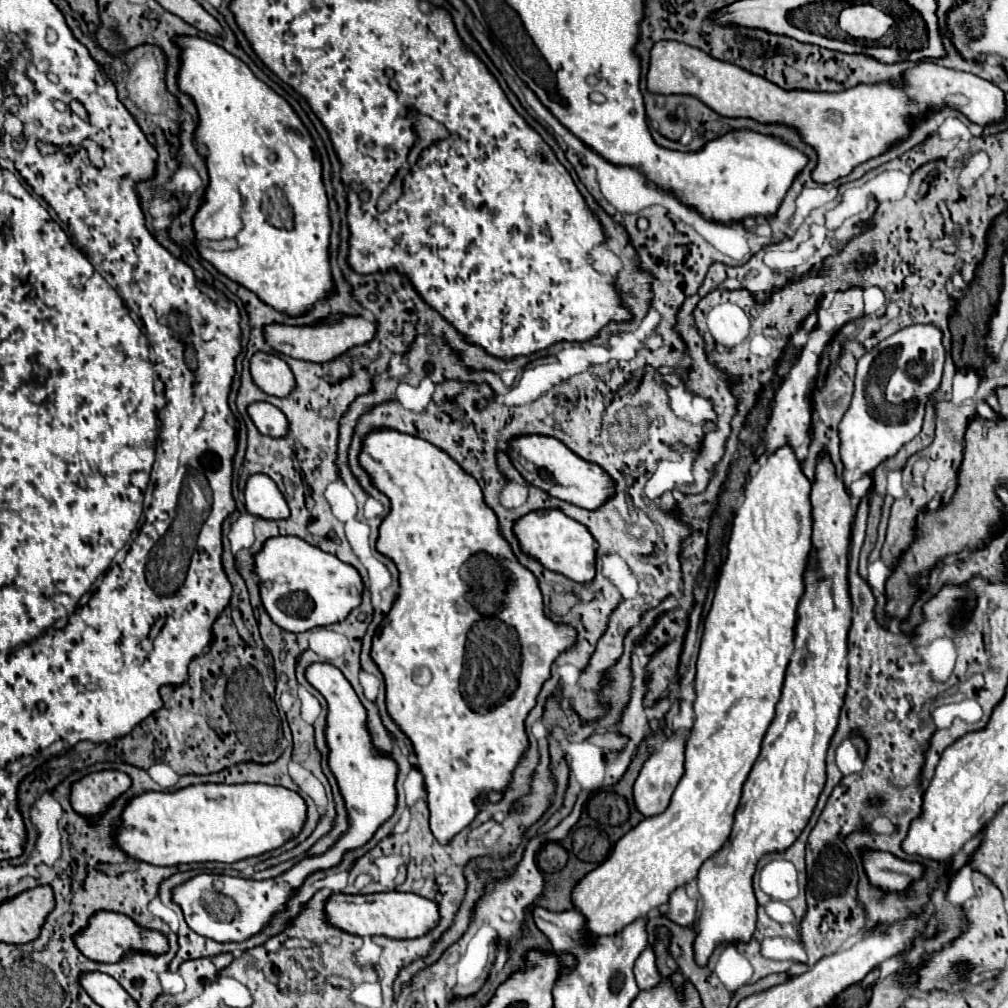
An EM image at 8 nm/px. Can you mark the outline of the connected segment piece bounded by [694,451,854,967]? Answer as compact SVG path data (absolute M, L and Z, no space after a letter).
M822 451L822 457L818 457L816 461L810 503L812 503L812 517L814 517L812 549L810 549L810 561L806 565L806 573L802 575L804 595L798 605L798 621L794 629L794 653L786 669L782 697L776 705L776 717L770 723L770 729L766 731L758 761L754 763L754 769L750 771L750 777L742 787L742 799L736 809L732 833L726 839L726 845L722 845L722 849L716 851L700 867L696 879L704 907L696 921L698 935L694 941L694 951L696 951L696 963L702 967L706 965L716 945L748 941L752 937L754 923L756 923L756 897L752 889L756 863L764 853L784 851L796 841L796 837L806 827L814 811L814 805L818 801L818 795L826 783L826 751L832 733L838 725L838 713L846 693L846 673L848 673L846 637L852 621L852 605L850 605L850 591L848 591L848 549L850 549L850 529L854 521L848 491L844 487L844 481L838 477L832 459L826 457L826 451Z

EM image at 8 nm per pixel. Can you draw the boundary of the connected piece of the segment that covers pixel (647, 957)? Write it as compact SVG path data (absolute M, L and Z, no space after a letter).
M644 949L634 963L634 977L640 989L650 989L660 981L660 973L654 963L654 951Z

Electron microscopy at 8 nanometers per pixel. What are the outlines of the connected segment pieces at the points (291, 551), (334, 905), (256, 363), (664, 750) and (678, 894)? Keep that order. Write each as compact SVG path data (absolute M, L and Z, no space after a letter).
M292 535L270 537L254 555L254 573L266 613L276 625L292 633L338 623L362 599L362 577L352 565Z
M372 893L372 895L344 895L326 899L326 917L330 917L330 925L338 925L344 933L358 937L384 935L392 939L412 939L424 935L438 923L438 905L414 893Z
M254 353L250 359L250 375L264 393L274 397L286 397L294 389L294 375L276 353Z
M690 729L672 731L672 735L664 739L662 747L656 753L652 753L646 759L646 763L642 765L642 771L634 783L634 801L636 801L638 811L644 817L652 817L652 815L666 811L666 805L670 803L670 797L676 789L676 783L682 779L682 773L684 773L684 747L686 747L688 733L690 733Z
M680 887L670 895L670 907L666 915L674 919L678 925L692 925L696 921L696 901L690 899Z

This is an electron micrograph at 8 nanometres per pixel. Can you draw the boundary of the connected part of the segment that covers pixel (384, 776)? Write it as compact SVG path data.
M312 663L306 669L306 679L320 695L324 695L324 699L328 703L326 729L324 729L326 745L330 751L328 767L338 781L350 827L326 853L306 857L300 863L296 863L292 869L286 871L286 897L290 897L290 893L300 887L300 883L304 881L306 875L310 875L318 869L334 867L336 863L340 863L344 851L364 845L374 835L374 831L394 813L394 807L396 807L394 783L396 783L398 767L388 755L378 755L372 749L370 735L366 731L366 711L364 711L360 699L356 697L352 685L348 683L348 679L342 675L342 671L338 667L334 667L330 663Z

